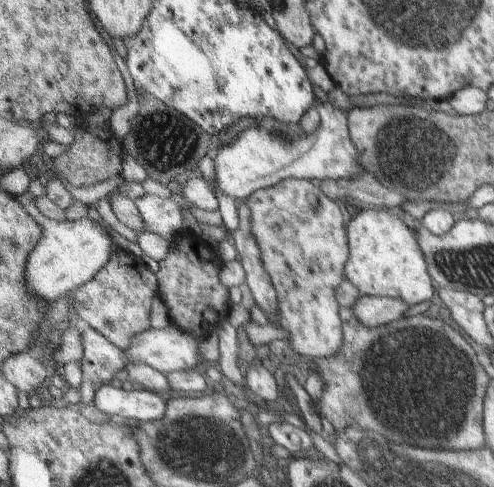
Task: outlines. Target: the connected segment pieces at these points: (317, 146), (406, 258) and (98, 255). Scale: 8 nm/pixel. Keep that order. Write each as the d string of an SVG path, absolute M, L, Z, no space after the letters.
M313 85L316 110L319 115L319 126L311 134L302 134L297 123L281 123L276 119L255 119L258 122L256 128L247 128L238 134L237 138L229 146L223 146L216 150L213 164L216 172L217 188L237 202L246 200L257 189L276 185L281 179L305 178L305 180L336 180L346 179L353 175L363 176L354 146L350 141L346 115L338 108L328 103L326 93Z
M360 207L346 226L348 260L345 278L356 286L361 295L401 298L407 307L431 300L434 290L423 260L424 252L413 234L401 220L387 214L381 207Z
M35 212L41 236L37 240L37 250L33 249L28 257L25 269L25 282L29 286L29 294L45 300L47 304L66 296L73 289L91 280L99 270L109 262L109 257L117 248L104 225L86 218L76 221L52 221L40 212Z

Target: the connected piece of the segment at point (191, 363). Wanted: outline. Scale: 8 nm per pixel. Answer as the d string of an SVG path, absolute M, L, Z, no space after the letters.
M170 324L163 328L153 328L145 333L137 335L132 344L125 348L125 355L128 356L128 364L145 364L151 366L153 370L164 375L175 371L188 371L203 362L198 351L198 338L191 338L191 334L181 332L175 324Z

